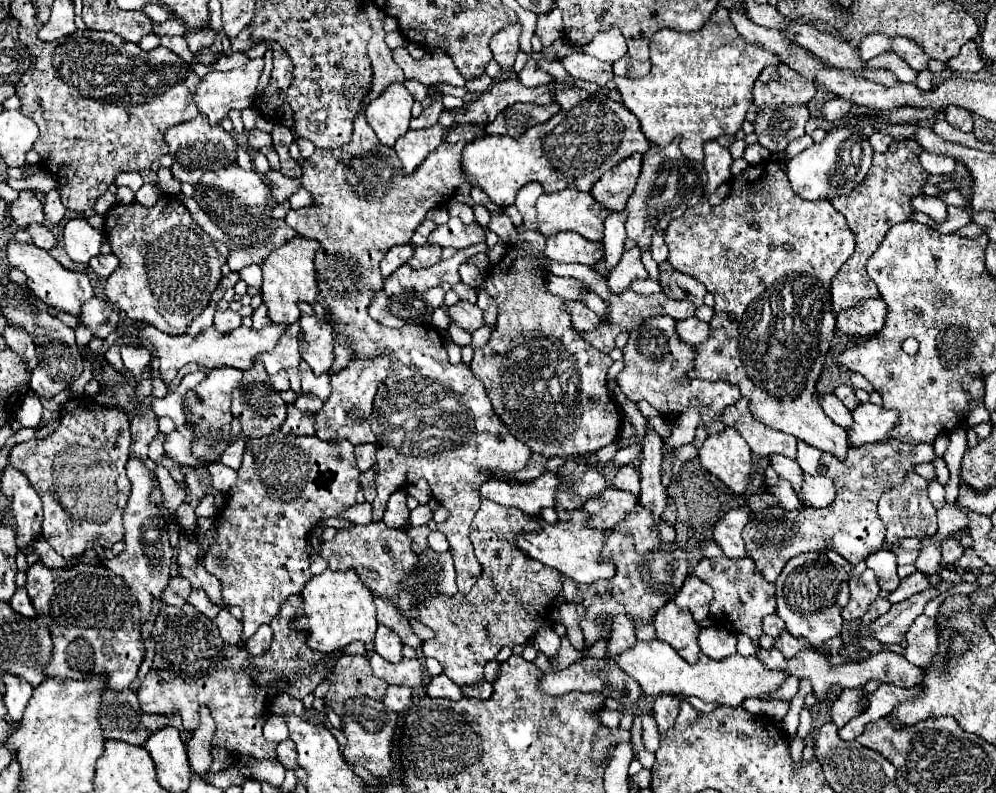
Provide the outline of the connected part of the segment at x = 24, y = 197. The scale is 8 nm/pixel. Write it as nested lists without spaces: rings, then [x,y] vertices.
[[[20,191],[20,197],[10,205],[8,213],[20,229],[26,229],[32,223],[38,223],[38,225],[44,223],[42,203],[36,199],[32,191]]]

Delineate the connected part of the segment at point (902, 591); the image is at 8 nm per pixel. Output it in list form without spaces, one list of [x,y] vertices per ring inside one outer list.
[[[916,571],[914,575],[910,575],[910,577],[902,579],[900,587],[898,587],[894,593],[890,593],[890,595],[888,595],[888,601],[890,601],[890,603],[900,603],[900,601],[904,601],[904,599],[912,597],[914,593],[920,593],[920,591],[922,591],[922,589],[926,589],[926,587],[930,587],[930,583],[928,583],[926,575],[924,575],[924,573],[920,573],[920,571]]]

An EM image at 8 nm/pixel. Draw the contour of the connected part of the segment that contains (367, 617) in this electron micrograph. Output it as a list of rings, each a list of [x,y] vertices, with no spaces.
[[[326,569],[324,573],[314,575],[302,589],[300,597],[302,605],[298,607],[290,627],[294,631],[306,633],[306,645],[312,651],[328,655],[352,641],[362,641],[362,643],[374,641],[378,623],[376,623],[376,607],[372,601],[372,591],[366,589],[366,585],[362,585],[358,573],[354,573],[352,569],[348,571]]]

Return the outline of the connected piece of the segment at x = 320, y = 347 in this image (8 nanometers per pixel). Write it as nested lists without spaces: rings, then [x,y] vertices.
[[[300,303],[300,311],[300,355],[314,375],[326,373],[334,359],[334,335],[326,311],[320,303]]]

